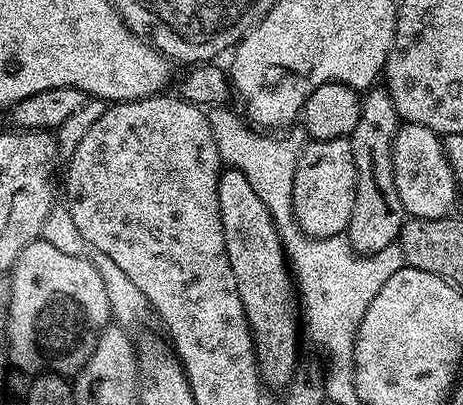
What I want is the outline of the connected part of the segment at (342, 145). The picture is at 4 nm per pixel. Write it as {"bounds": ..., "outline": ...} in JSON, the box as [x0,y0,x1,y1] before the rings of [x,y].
{"bounds":[292,139,356,238],"outline":[[[350,139],[312,140],[305,143],[296,159],[292,183],[292,212],[307,236],[328,238],[347,233],[350,214],[354,214],[356,171]]]}

